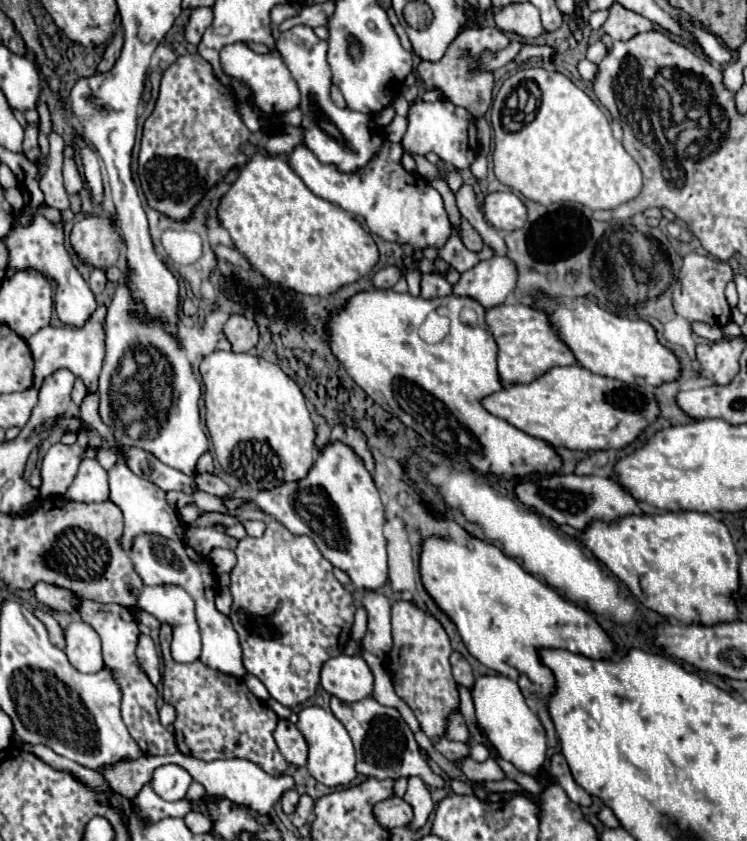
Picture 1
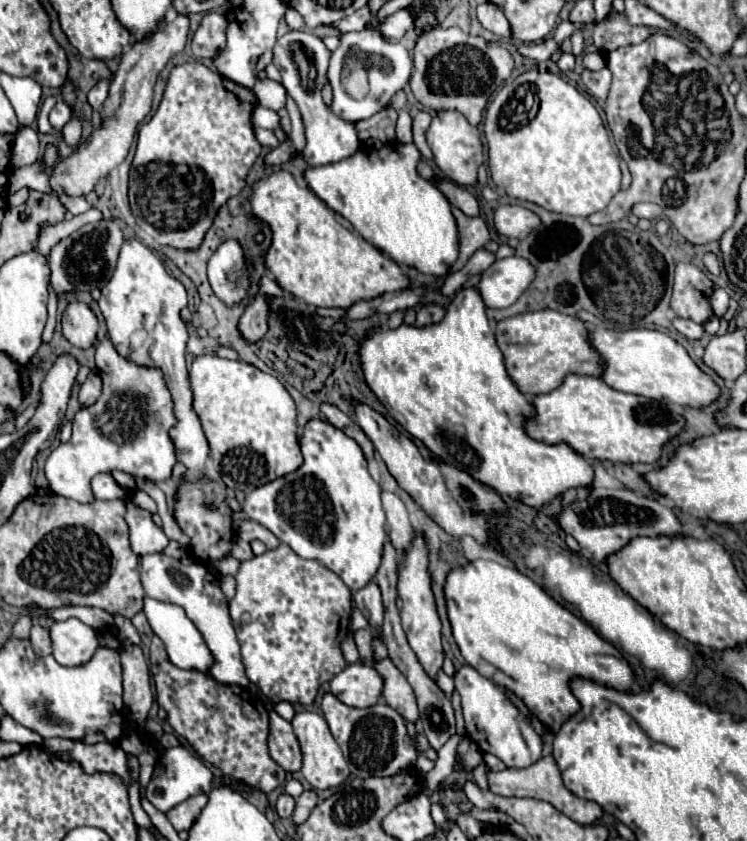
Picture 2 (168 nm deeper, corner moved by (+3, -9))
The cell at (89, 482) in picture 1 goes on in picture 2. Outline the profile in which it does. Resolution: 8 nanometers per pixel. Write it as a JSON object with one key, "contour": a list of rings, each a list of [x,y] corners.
{"contour":[[[99,474],[97,478],[93,478],[91,488],[93,488],[93,494],[95,494],[97,500],[115,500],[115,498],[125,496],[123,488],[109,474]]]}

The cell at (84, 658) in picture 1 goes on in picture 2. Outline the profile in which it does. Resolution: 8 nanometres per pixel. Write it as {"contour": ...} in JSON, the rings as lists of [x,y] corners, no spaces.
{"contour":[[[77,618],[53,622],[49,628],[53,658],[63,666],[85,664],[97,650],[97,632]]]}

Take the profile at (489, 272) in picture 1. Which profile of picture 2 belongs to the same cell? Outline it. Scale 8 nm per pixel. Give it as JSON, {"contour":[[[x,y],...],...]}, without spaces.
{"contour":[[[511,256],[489,266],[477,288],[481,290],[485,306],[507,308],[529,288],[529,284],[535,280],[535,274],[535,266],[529,260]]]}

